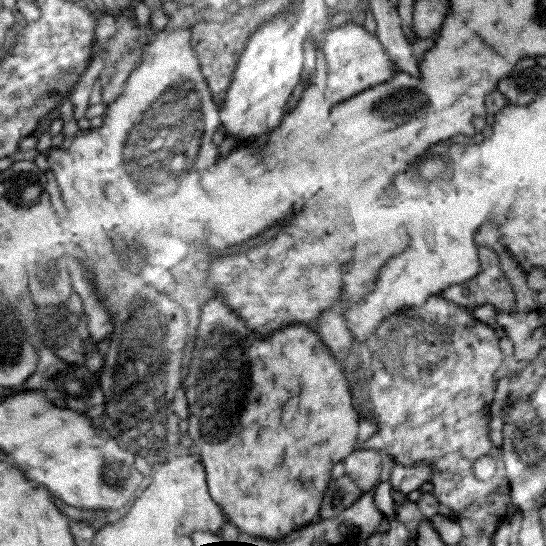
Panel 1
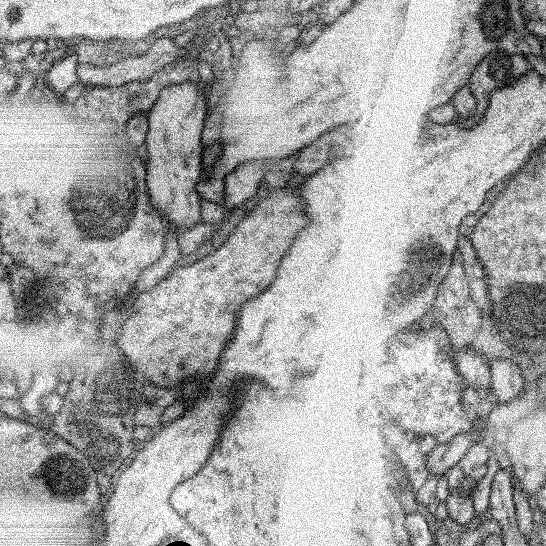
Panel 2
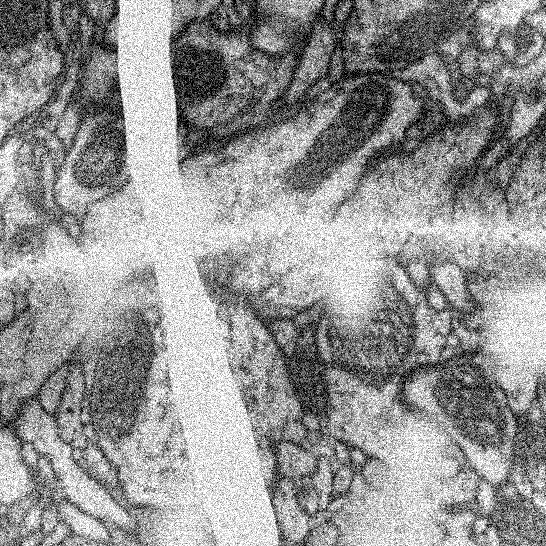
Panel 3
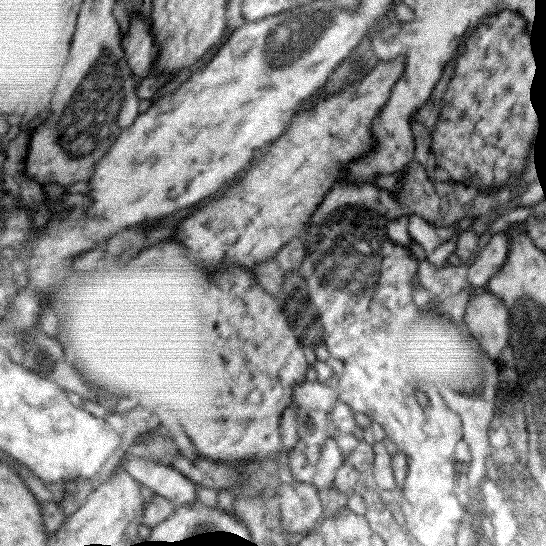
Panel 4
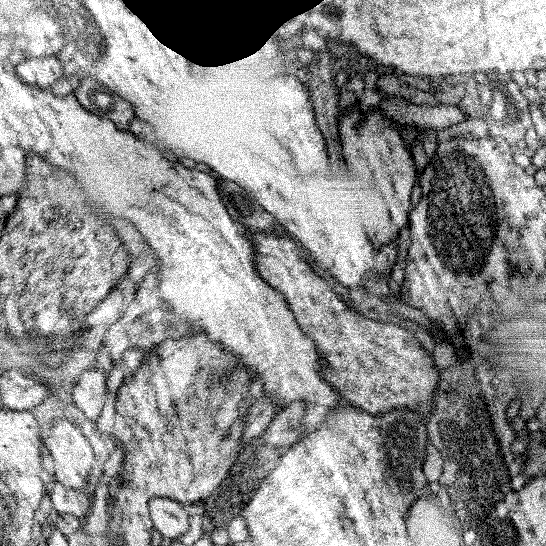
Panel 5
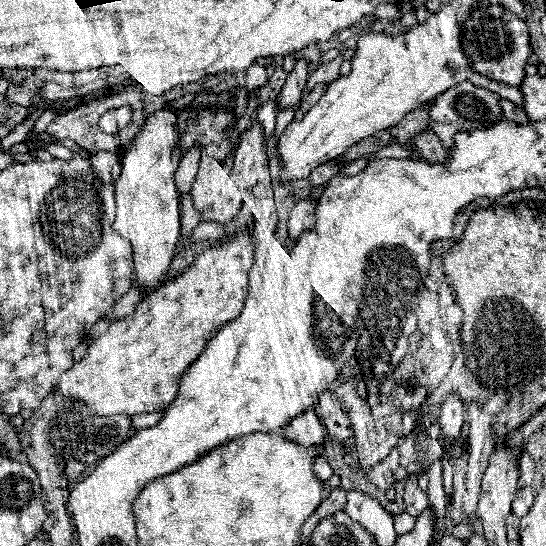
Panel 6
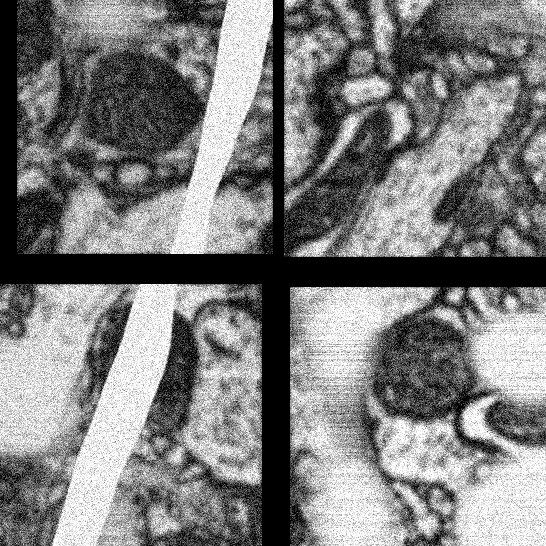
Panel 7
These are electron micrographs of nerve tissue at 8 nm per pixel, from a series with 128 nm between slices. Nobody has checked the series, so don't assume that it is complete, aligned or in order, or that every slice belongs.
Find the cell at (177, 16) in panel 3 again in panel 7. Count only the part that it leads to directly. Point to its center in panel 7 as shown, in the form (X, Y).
(154, 9)

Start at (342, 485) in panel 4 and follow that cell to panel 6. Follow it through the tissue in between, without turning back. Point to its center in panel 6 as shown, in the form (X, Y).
(365, 511)

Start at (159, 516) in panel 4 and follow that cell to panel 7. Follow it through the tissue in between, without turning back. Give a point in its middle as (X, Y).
(159, 523)

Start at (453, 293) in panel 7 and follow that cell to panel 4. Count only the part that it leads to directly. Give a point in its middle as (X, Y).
(397, 230)

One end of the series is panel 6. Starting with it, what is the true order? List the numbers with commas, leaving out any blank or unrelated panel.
6, 2, 5, 1, 4, 3, 7

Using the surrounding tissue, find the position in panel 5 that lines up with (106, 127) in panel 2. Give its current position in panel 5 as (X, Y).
(458, 163)

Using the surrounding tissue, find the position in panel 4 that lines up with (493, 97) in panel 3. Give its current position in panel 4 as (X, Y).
(412, 11)

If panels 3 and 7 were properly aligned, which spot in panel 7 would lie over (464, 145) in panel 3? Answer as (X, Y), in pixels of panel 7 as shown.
(471, 140)

